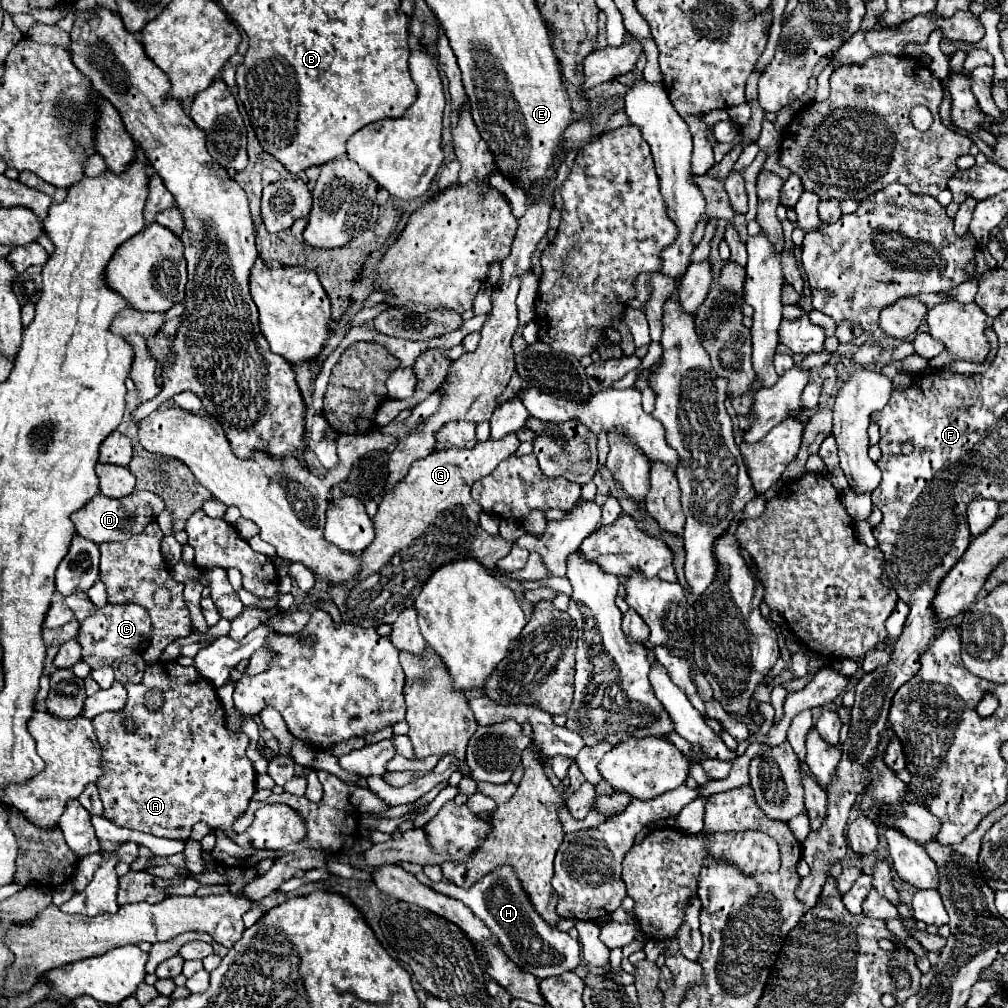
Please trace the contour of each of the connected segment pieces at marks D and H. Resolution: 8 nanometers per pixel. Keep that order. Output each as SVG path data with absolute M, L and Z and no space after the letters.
M136 491L122 499L110 499L102 493L98 493L92 501L88 501L80 511L72 513L72 523L76 525L76 533L84 539L90 539L94 543L104 541L126 541L134 533L140 533L148 521L156 521L156 517L164 511L164 499L150 491Z
M500 865L494 871L486 873L480 881L476 881L472 887L462 889L458 885L440 881L432 883L432 887L452 899L462 901L478 919L484 921L484 925L490 929L490 933L498 939L504 953L524 971L544 971L534 973L538 979L560 975L564 971L576 969L580 963L580 943L578 939L570 937L568 933L562 933L554 927L550 927L540 913L534 909L528 893L524 891L522 883L518 881L512 865Z

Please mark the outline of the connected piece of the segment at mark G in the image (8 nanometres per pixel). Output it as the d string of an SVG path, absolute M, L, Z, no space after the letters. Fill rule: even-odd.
M508 433L504 439L488 439L472 449L458 449L458 447L442 449L442 451L436 449L428 457L414 461L404 481L400 481L390 493L386 493L378 505L378 513L372 519L376 537L372 545L368 545L368 549L364 549L364 553L360 555L362 569L358 577L336 589L330 587L330 597L342 613L342 621L360 627L378 627L382 623L392 625L402 609L414 605L416 597L420 595L430 575L446 563L460 559L476 559L486 569L494 569L496 561L510 553L512 541L504 541L502 537L492 537L480 527L478 521L480 505L470 497L470 487L474 481L490 475L498 467L498 463L504 461L508 455L512 455L518 447L520 447L518 433ZM376 577L380 585L362 583L364 579L376 579Z

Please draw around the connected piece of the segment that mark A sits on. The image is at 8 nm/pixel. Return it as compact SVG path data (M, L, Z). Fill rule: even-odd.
M160 661L144 671L140 683L124 685L128 701L122 711L102 713L92 719L96 737L102 747L102 777L98 779L98 791L104 805L104 817L116 821L120 827L144 831L156 837L186 839L194 823L204 821L212 829L222 829L226 835L232 833L232 821L248 807L256 787L256 771L252 761L246 757L248 737L246 733L234 733L226 727L224 707L216 697L216 689L210 681L204 681L194 667L182 667L174 661ZM144 691L160 691L164 703L160 709L150 711L144 701ZM124 719L132 719L134 731L126 731Z

